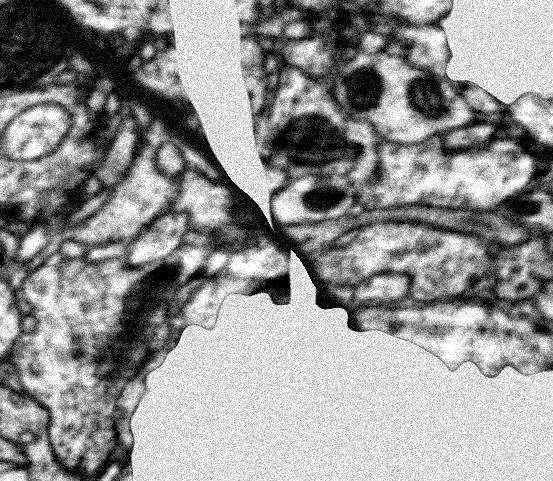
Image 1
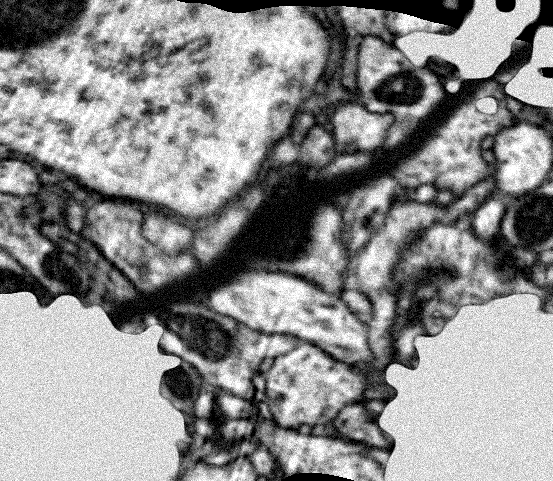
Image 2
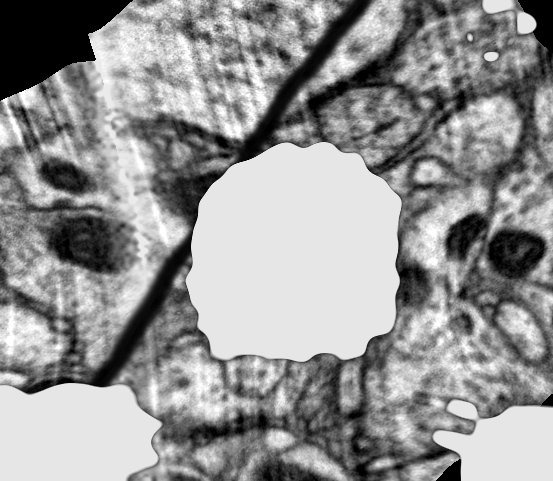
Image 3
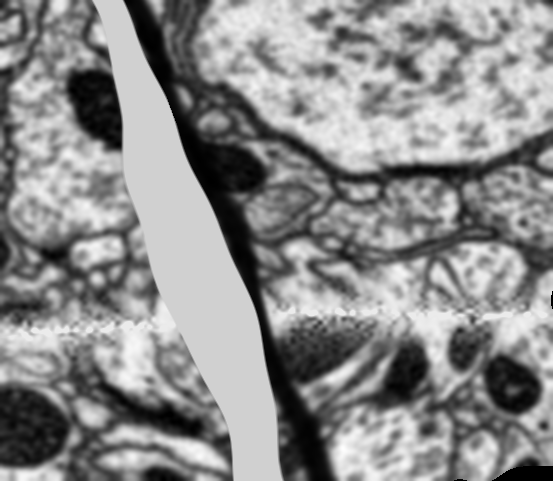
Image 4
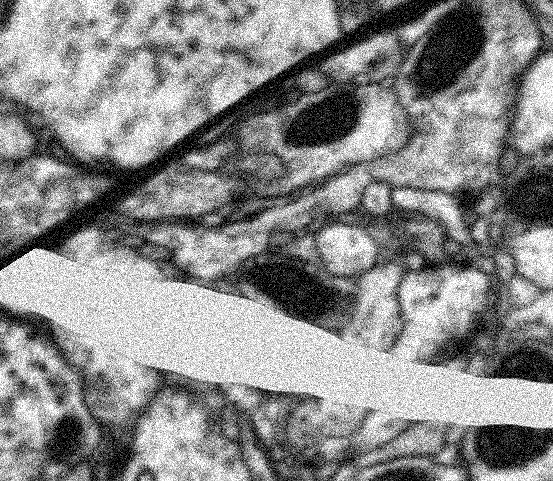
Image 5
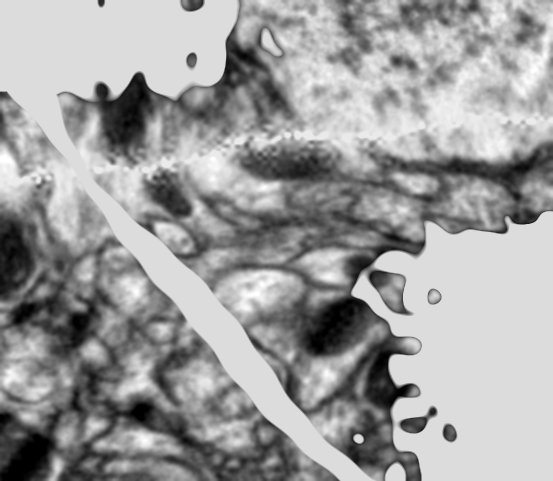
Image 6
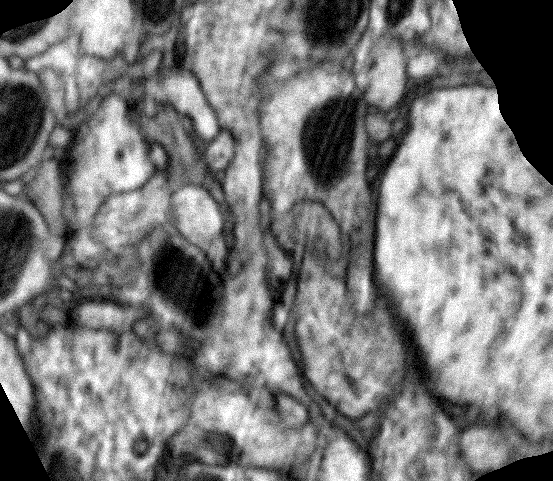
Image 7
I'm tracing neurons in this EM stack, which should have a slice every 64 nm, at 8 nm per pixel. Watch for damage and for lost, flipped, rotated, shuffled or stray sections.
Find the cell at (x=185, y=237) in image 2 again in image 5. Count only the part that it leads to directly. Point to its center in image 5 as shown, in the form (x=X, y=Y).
(x=209, y=158)

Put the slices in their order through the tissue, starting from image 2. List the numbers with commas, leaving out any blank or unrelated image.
2, 1, 6, 4, 3, 7, 5

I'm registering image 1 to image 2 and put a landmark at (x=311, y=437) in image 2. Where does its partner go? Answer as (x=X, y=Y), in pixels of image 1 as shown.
(x=164, y=32)

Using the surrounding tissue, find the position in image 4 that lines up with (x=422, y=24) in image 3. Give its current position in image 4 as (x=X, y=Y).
(x=516, y=162)

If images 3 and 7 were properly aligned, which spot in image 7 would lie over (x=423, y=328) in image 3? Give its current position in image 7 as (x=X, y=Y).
(x=142, y=402)

